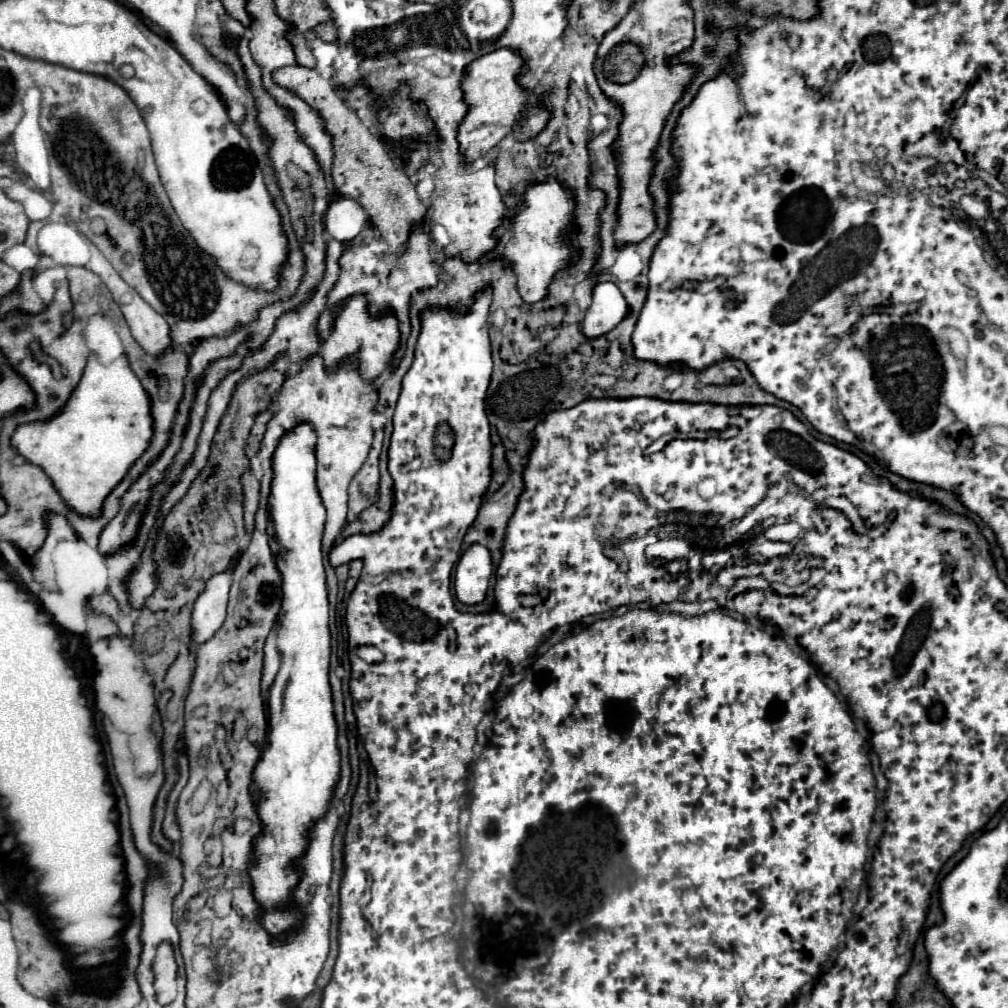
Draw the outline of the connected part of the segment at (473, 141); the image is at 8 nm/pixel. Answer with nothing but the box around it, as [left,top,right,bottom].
[458,48,552,160]

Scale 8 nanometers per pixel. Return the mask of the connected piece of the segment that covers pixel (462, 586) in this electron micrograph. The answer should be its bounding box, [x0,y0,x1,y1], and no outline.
[454,544,492,604]

